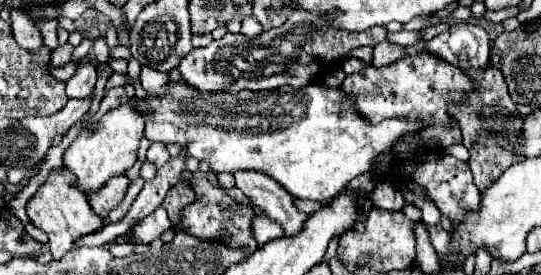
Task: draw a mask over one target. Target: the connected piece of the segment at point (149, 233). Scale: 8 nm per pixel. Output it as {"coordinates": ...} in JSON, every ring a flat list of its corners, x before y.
{"coordinates":[[158,207,154,213,150,213,148,217,144,217,142,221,138,221,138,225,132,229,130,233,130,241,118,245,112,243,108,249,112,253,118,253,118,257,126,257,130,253,136,253,136,247,140,245,148,245,152,243,156,237,160,237,166,229,170,229,170,219,166,215,164,207]]}

